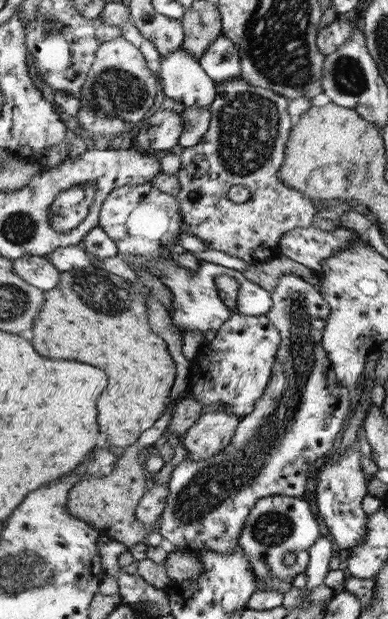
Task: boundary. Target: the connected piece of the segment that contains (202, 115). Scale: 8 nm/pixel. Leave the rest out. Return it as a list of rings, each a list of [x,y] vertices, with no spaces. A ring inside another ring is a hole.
[[[186,107],[182,112],[184,126],[179,136],[178,150],[197,145],[207,133],[211,112],[208,107]]]

